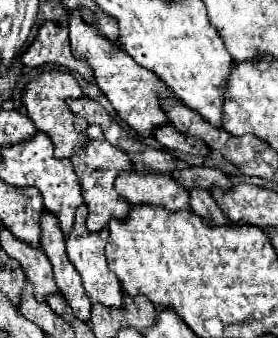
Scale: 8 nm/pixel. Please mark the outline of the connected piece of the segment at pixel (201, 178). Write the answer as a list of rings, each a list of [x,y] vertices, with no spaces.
[[[196,166],[185,170],[175,170],[172,177],[188,191],[196,187],[210,191],[210,185],[224,191],[232,189],[232,181],[222,171],[210,169],[210,167]]]

